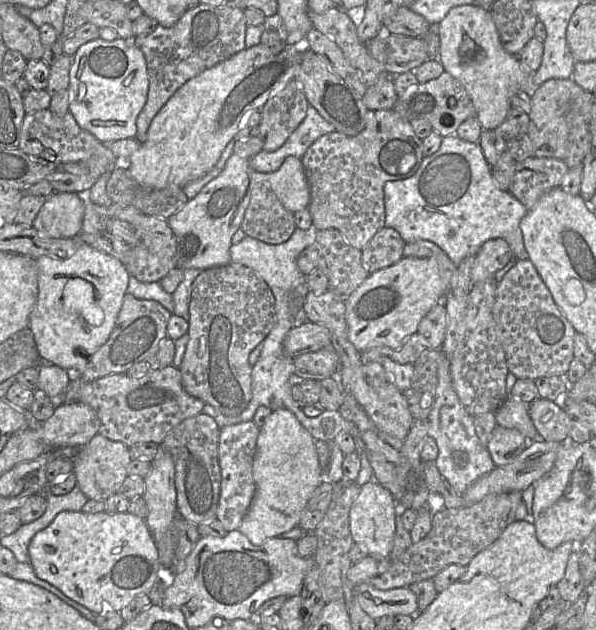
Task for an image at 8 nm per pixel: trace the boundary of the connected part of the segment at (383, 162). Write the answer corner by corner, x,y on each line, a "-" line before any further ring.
393,109
368,110
366,126
358,135
349,137
333,131
319,137
300,159
310,188
308,207
312,224
318,230
337,229
354,248
362,250
373,236
385,227
383,187
387,181
403,180
413,176
419,169
423,155
423,140
414,132
410,121

